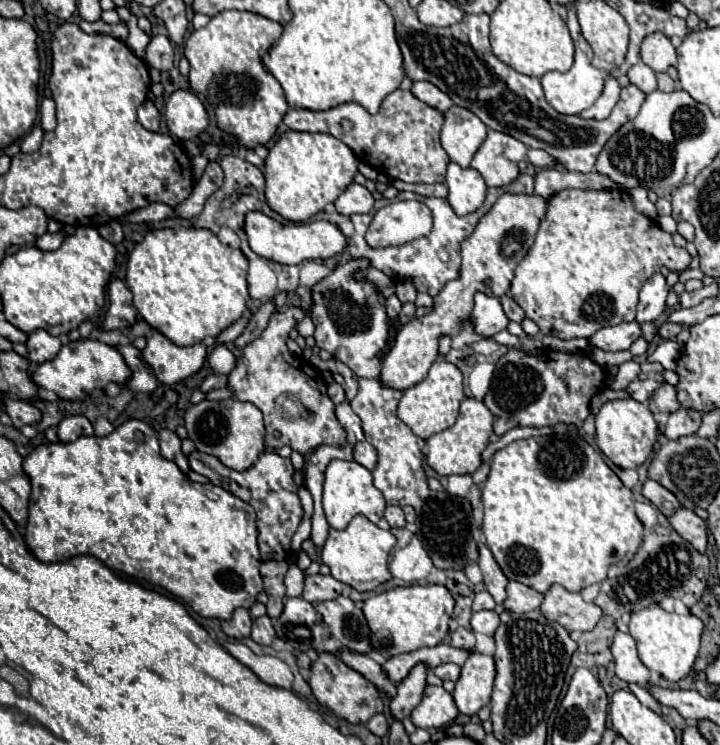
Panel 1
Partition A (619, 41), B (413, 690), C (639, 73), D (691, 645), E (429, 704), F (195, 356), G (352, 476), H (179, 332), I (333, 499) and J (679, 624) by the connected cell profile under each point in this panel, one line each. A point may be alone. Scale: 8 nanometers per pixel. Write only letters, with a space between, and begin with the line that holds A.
A
B
C
D J
E
F
G I
H

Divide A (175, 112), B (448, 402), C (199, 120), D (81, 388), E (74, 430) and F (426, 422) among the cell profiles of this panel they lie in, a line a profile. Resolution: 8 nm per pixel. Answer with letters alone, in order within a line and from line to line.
A C
B F
D
E

